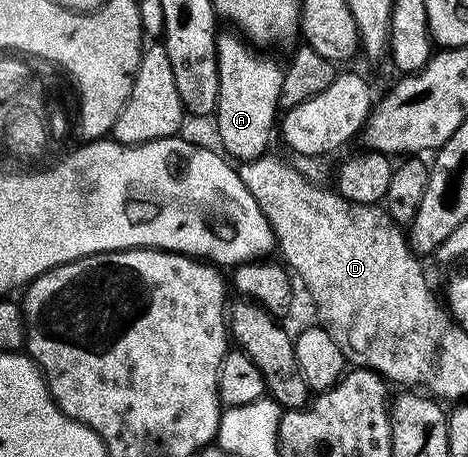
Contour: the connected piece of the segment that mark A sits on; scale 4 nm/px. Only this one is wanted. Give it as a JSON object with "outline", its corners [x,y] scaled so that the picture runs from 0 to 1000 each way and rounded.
{"outline":[[[474,68],[464,83],[464,298],[472,304],[470,322],[500,352],[521,354],[568,339],[573,324],[566,322],[573,319],[575,304],[588,298],[596,271],[605,149],[598,138],[592,142],[566,123],[549,123],[551,107],[538,94],[526,92],[504,68],[487,68]]]}

